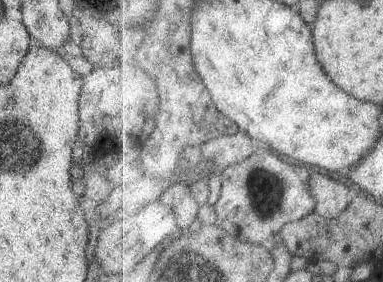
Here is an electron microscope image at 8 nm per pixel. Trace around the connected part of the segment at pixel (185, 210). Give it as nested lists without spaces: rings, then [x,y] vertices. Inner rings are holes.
[[[187,183],[173,184],[163,193],[163,202],[177,210],[181,228],[191,228],[191,224],[200,216],[202,204],[191,194],[191,190],[191,185],[187,186]]]

